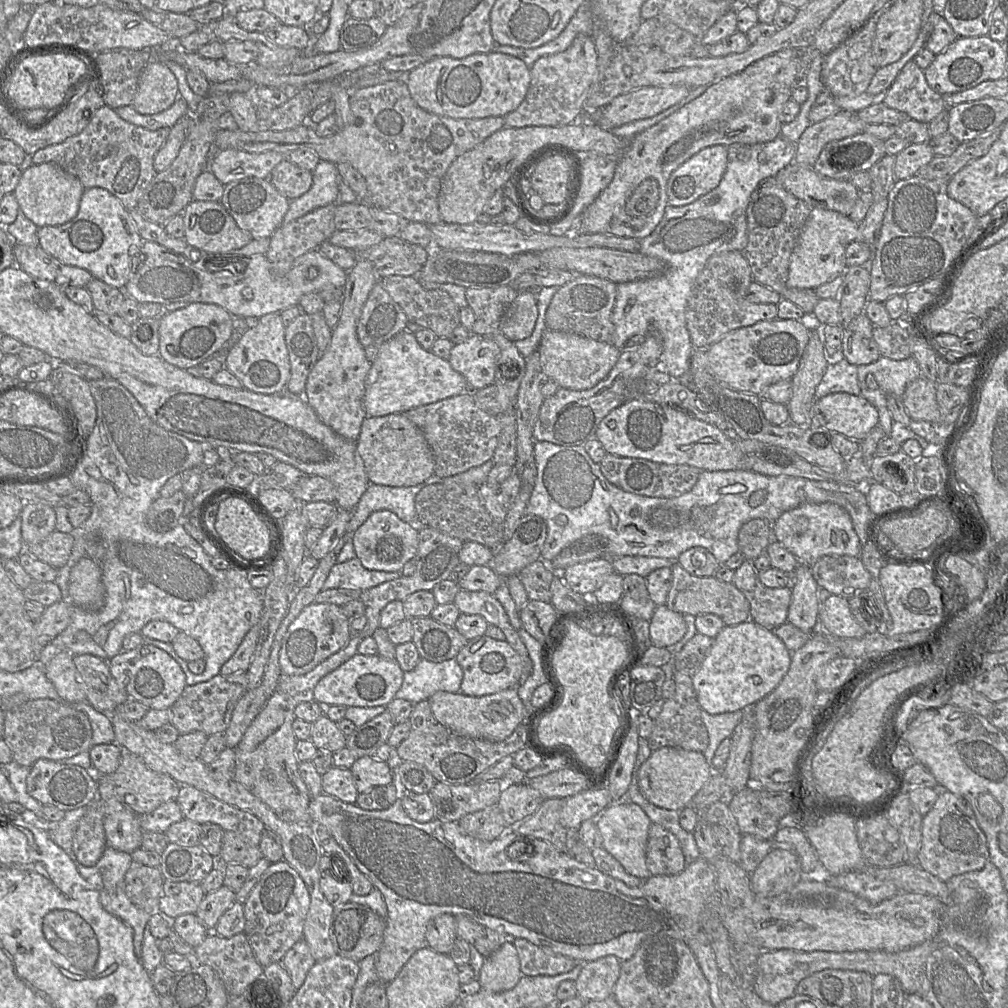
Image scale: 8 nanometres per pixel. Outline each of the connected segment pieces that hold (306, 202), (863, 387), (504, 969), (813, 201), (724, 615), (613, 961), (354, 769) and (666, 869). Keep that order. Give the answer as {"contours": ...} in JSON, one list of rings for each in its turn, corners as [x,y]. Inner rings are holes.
{"contours":[[[[321,160],[312,171],[312,186],[298,198],[290,200],[281,225],[285,225],[312,210],[338,202],[337,165]]],[[[880,356],[878,360],[857,366],[857,378],[860,395],[864,397],[878,412],[878,425],[886,436],[890,436],[892,417],[887,408],[887,396],[902,396],[907,384],[920,377],[917,361],[912,357],[903,360],[892,360]],[[873,374],[877,388],[869,389],[866,376]]],[[[508,940],[485,959],[478,980],[481,989],[501,993],[514,988],[522,977],[517,950],[513,940]]],[[[794,162],[781,169],[775,178],[777,182],[796,198],[804,201],[810,207],[820,207],[849,216],[859,196],[859,190],[850,182],[835,180],[819,175],[812,167]]],[[[678,561],[671,566],[671,570],[672,586],[666,601],[666,606],[669,609],[692,616],[715,614],[723,620],[725,626],[733,626],[749,620],[750,604],[733,583],[724,582],[714,576],[693,576]]],[[[605,956],[583,964],[575,981],[577,997],[585,1003],[604,1000],[614,995],[614,988],[620,976],[621,963],[615,956]]],[[[371,756],[358,758],[350,768],[358,793],[392,783],[390,763]]],[[[659,824],[649,827],[646,866],[652,876],[676,875],[686,867],[678,839]]]]}

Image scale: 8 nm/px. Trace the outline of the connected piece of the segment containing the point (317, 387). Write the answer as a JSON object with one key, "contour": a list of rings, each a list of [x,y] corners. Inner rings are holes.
{"contour":[[[358,259],[348,271],[339,321],[332,329],[332,338],[327,349],[321,353],[310,371],[305,386],[306,401],[319,419],[337,434],[353,441],[357,441],[362,421],[367,417],[363,400],[365,380],[371,368],[364,347],[357,337],[357,322],[373,286],[378,281],[373,264],[367,259]]]}

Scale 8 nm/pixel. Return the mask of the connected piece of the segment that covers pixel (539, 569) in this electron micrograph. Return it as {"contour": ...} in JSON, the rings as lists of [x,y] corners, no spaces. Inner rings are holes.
{"contour":[[[539,559],[523,568],[518,576],[529,600],[551,603],[551,583],[556,574],[559,573],[554,572],[543,559]]]}

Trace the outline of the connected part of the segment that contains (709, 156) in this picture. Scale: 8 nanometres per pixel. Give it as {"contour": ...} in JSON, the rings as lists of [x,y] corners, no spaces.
{"contour":[[[713,145],[693,155],[675,171],[667,181],[667,203],[673,207],[690,204],[718,186],[727,167],[727,146]]]}

